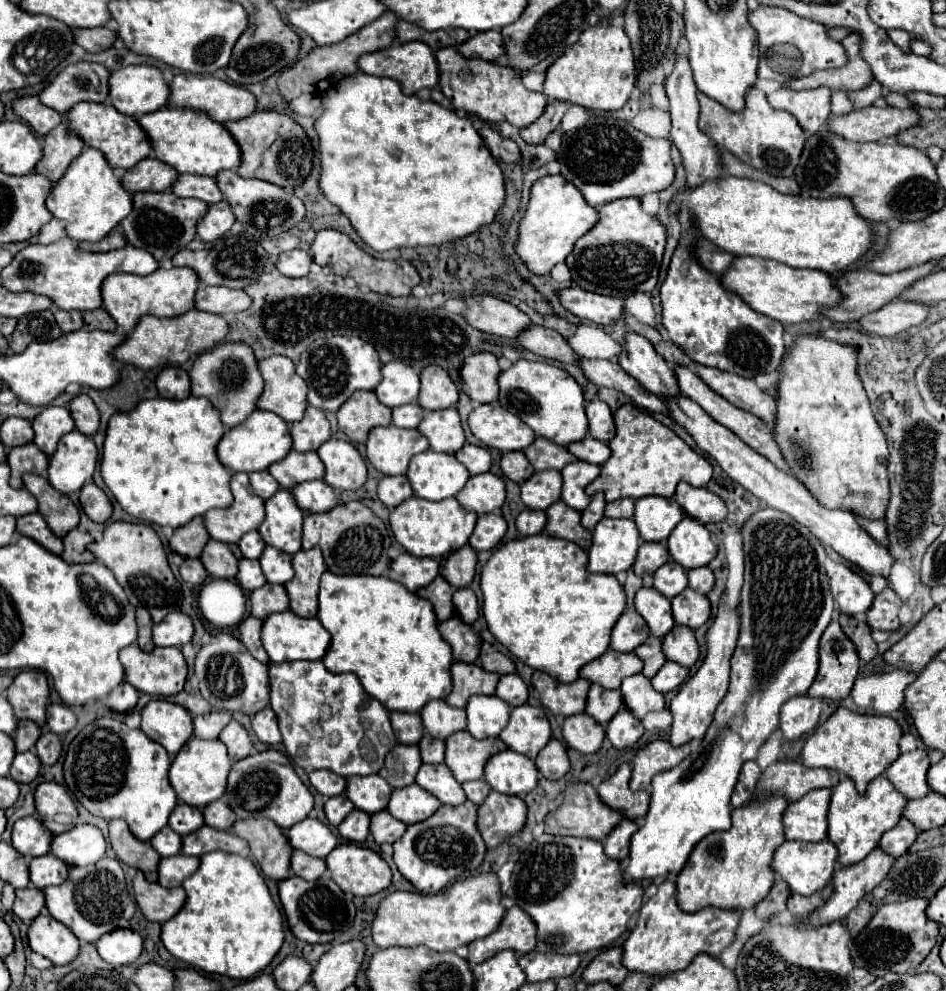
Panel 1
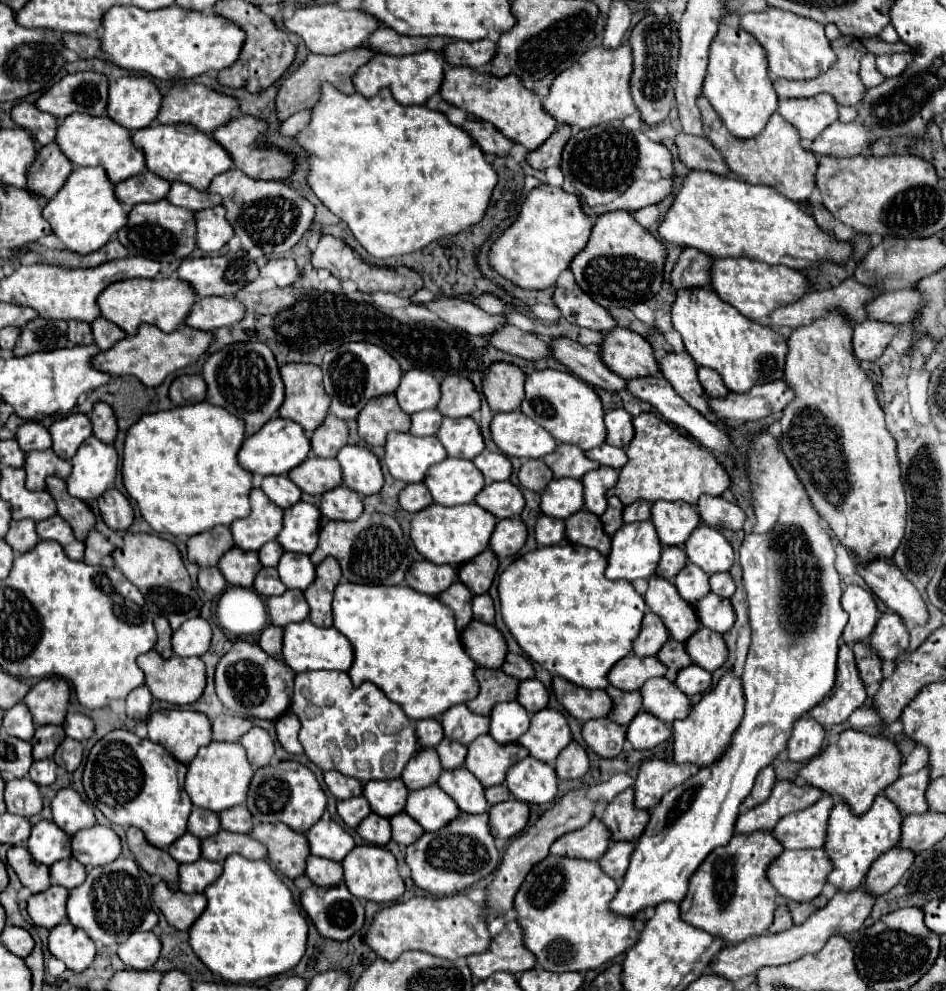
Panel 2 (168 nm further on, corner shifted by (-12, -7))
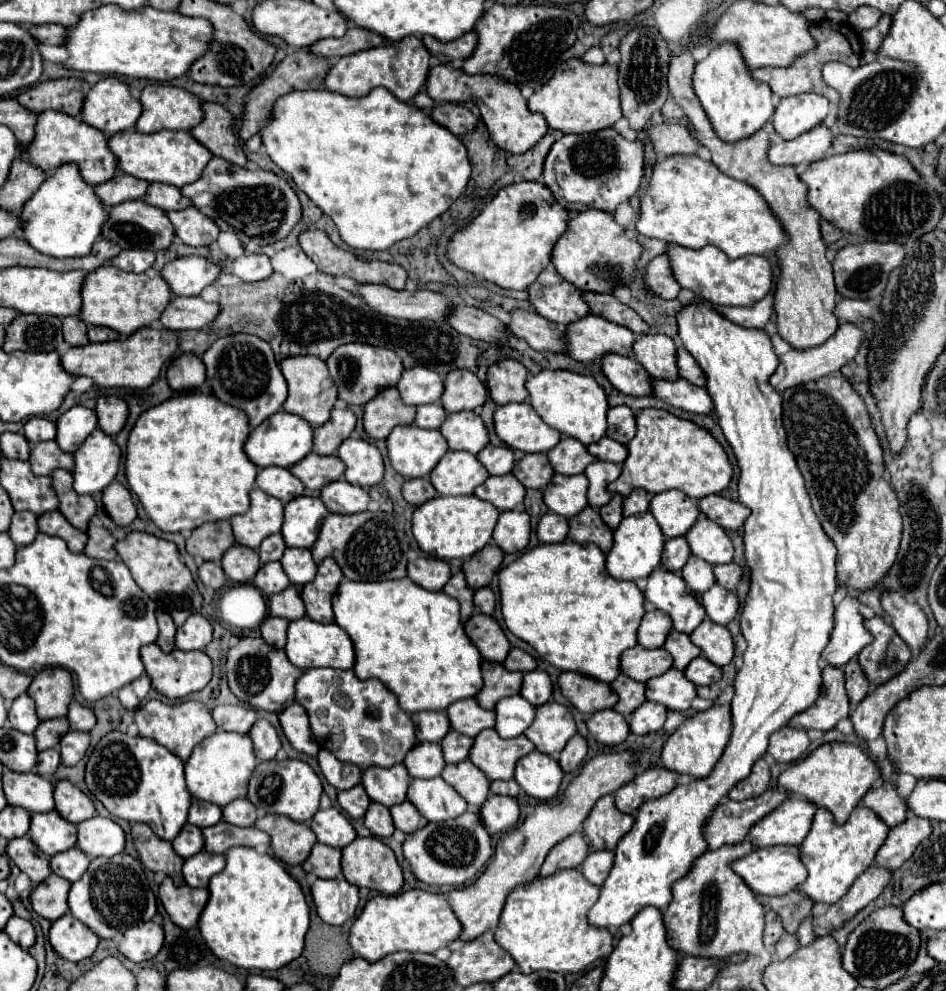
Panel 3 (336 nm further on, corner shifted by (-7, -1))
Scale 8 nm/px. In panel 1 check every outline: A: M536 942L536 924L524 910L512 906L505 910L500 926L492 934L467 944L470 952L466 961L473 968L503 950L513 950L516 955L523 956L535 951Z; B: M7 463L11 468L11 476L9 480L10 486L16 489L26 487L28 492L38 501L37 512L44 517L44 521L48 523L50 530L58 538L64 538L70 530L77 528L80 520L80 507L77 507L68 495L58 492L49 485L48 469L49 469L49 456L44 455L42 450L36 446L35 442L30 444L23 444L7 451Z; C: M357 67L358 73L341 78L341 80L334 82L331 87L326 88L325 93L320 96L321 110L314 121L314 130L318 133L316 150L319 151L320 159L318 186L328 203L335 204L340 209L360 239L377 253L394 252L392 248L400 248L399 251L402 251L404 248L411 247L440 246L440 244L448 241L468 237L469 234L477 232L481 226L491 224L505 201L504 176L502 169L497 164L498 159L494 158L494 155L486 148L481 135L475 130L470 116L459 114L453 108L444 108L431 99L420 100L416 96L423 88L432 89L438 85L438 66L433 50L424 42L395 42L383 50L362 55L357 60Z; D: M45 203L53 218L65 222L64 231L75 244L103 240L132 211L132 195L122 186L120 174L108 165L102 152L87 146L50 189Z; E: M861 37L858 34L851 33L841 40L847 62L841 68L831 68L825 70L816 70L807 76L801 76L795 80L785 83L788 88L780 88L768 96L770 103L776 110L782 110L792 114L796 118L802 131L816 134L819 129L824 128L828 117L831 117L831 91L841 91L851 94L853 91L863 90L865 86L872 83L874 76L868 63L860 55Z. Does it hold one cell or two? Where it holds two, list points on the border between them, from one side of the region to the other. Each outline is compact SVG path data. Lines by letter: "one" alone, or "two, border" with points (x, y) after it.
A: one
B: two, border (46, 477), (38, 473), (26, 472), (22, 476), (24, 486)
C: two, border (359, 72), (391, 77), (404, 93), (415, 95)
D: one
E: two, border (788, 88), (799, 90), (825, 86), (831, 90)

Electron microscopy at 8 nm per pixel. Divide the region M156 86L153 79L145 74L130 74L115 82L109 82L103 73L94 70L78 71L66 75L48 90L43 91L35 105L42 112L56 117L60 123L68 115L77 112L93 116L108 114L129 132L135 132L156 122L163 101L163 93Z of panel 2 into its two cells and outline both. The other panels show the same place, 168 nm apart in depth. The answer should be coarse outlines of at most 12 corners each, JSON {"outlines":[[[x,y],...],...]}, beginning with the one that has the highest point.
{"outlines":[[[94,70],[66,75],[35,102],[63,122],[101,116],[109,79]],[[145,74],[109,82],[106,114],[129,132],[150,127],[163,93]]]}

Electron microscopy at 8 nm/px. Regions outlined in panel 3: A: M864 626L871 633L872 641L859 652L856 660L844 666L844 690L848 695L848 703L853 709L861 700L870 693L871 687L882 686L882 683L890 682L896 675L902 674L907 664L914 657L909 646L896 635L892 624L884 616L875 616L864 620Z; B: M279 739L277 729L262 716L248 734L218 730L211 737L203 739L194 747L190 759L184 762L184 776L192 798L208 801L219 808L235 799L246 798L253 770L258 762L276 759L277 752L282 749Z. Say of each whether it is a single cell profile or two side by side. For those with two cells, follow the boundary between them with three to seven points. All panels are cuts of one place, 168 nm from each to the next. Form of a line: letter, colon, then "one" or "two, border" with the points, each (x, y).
A: two, border (856, 659), (863, 673), (871, 686)
B: two, border (248, 734), (253, 752), (258, 761)

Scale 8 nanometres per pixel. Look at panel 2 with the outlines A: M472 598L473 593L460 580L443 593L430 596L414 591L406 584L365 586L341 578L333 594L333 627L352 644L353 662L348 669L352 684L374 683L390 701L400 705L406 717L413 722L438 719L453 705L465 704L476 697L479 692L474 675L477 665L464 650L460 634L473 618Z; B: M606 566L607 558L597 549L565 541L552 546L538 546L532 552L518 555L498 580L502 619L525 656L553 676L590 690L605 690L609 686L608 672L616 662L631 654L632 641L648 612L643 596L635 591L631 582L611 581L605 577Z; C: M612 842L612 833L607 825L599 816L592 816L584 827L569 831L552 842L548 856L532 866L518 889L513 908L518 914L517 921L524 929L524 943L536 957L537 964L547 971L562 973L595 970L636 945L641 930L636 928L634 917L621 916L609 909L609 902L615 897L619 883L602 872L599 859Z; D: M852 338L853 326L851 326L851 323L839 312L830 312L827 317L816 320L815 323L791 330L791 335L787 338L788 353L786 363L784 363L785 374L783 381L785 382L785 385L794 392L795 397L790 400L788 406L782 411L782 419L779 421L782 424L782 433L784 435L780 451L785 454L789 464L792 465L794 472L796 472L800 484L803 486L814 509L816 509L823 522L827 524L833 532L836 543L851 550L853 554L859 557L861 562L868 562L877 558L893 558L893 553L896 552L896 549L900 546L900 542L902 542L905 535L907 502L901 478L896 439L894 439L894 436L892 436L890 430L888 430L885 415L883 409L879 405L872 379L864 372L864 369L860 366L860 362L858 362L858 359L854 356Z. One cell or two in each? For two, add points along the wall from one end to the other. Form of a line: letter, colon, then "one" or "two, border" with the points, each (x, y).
A: two, border (437, 596), (436, 598), (452, 611), (454, 624), (459, 632)
B: one
C: two, border (549, 854), (564, 854), (598, 861)
D: one

